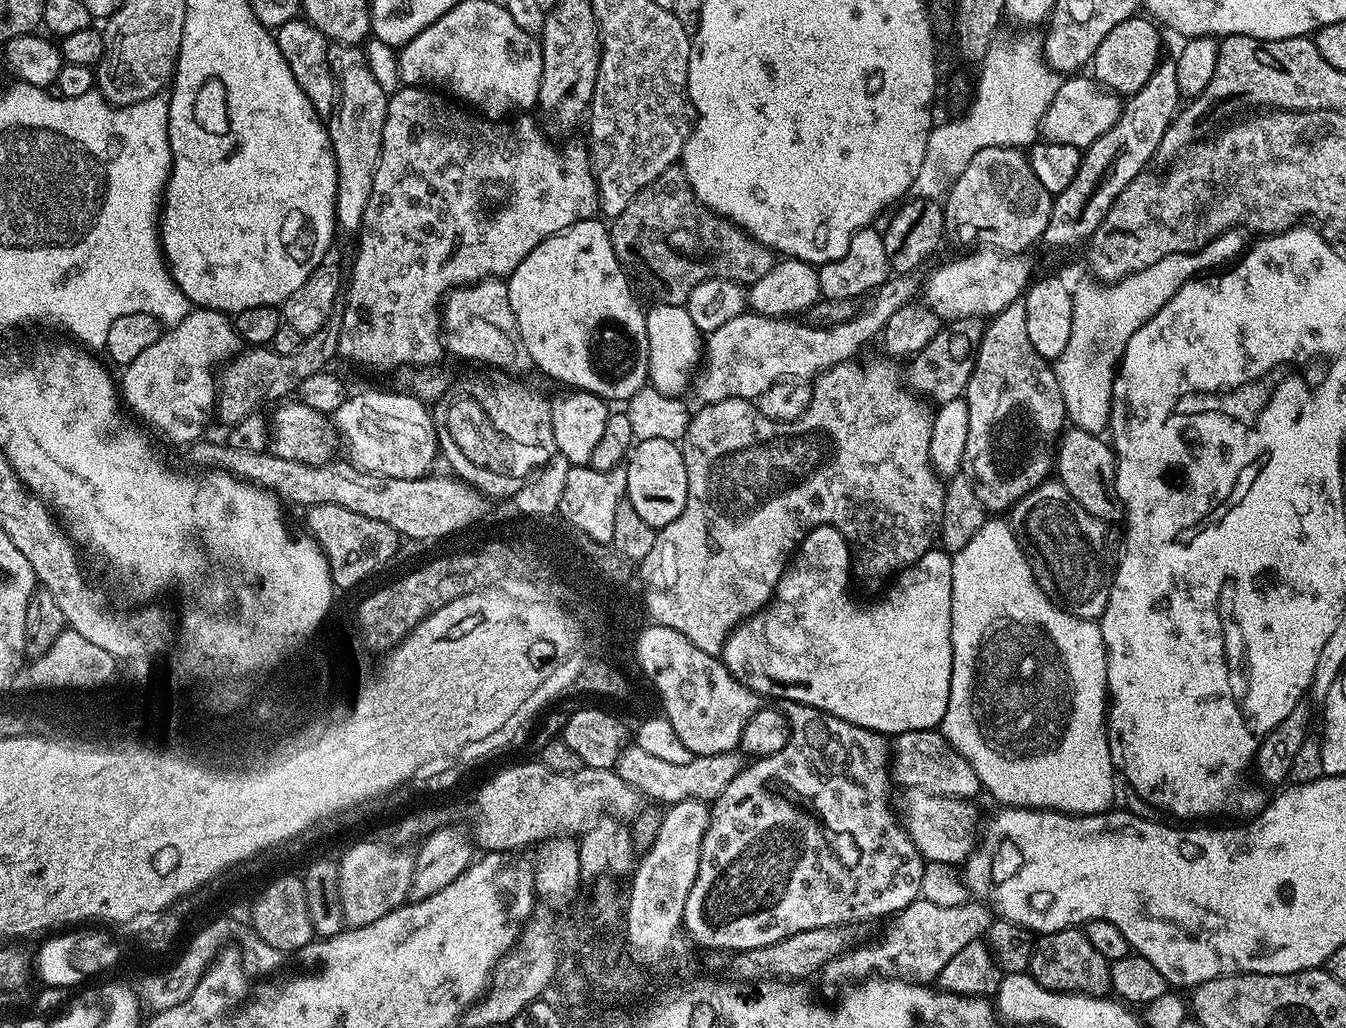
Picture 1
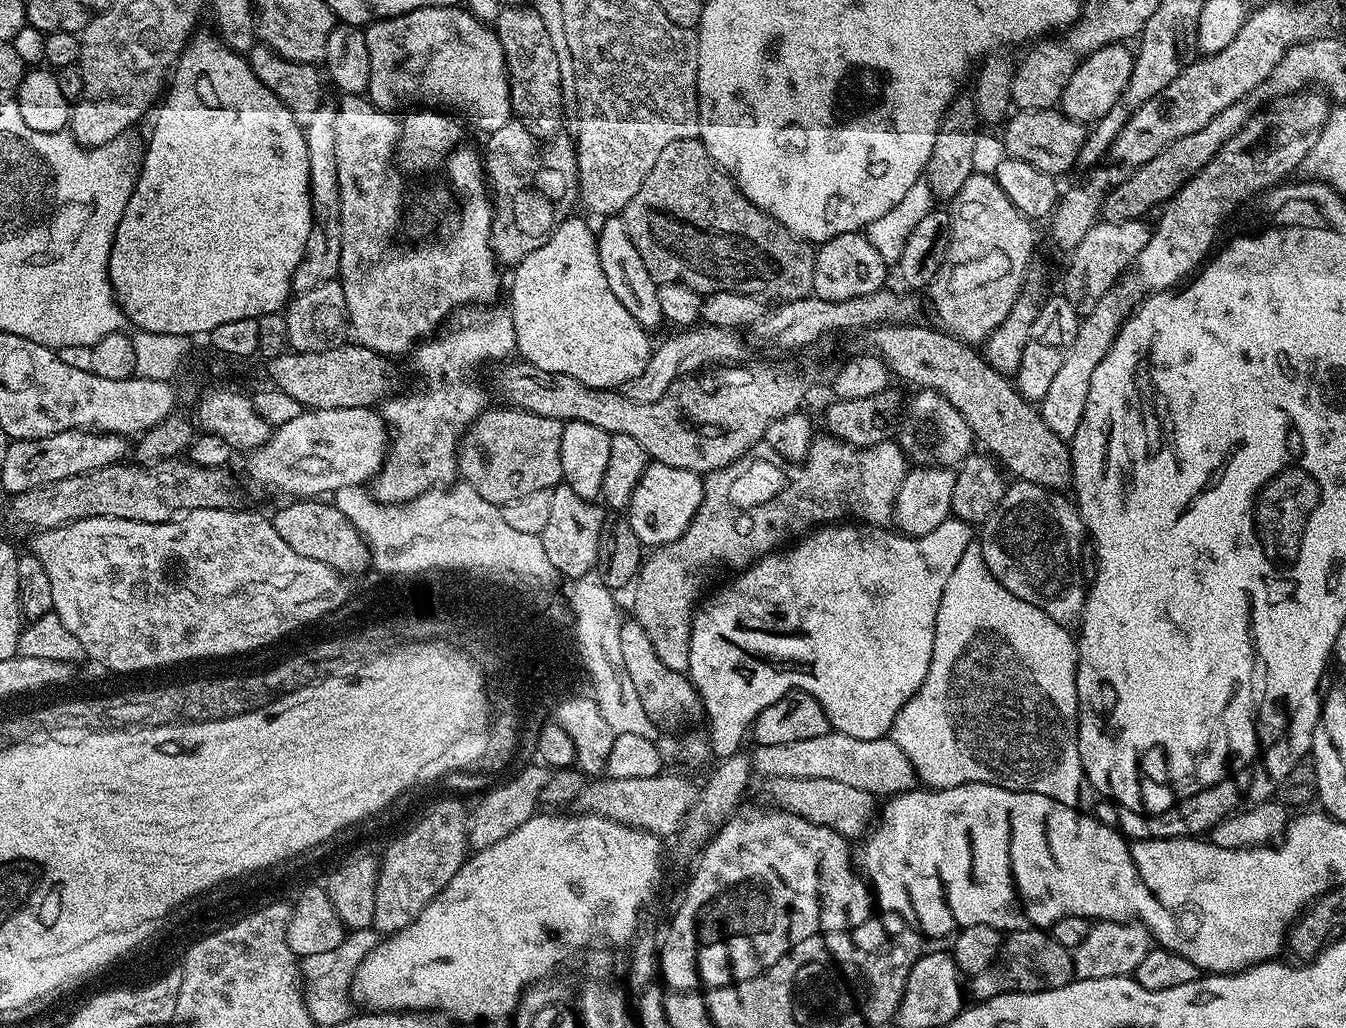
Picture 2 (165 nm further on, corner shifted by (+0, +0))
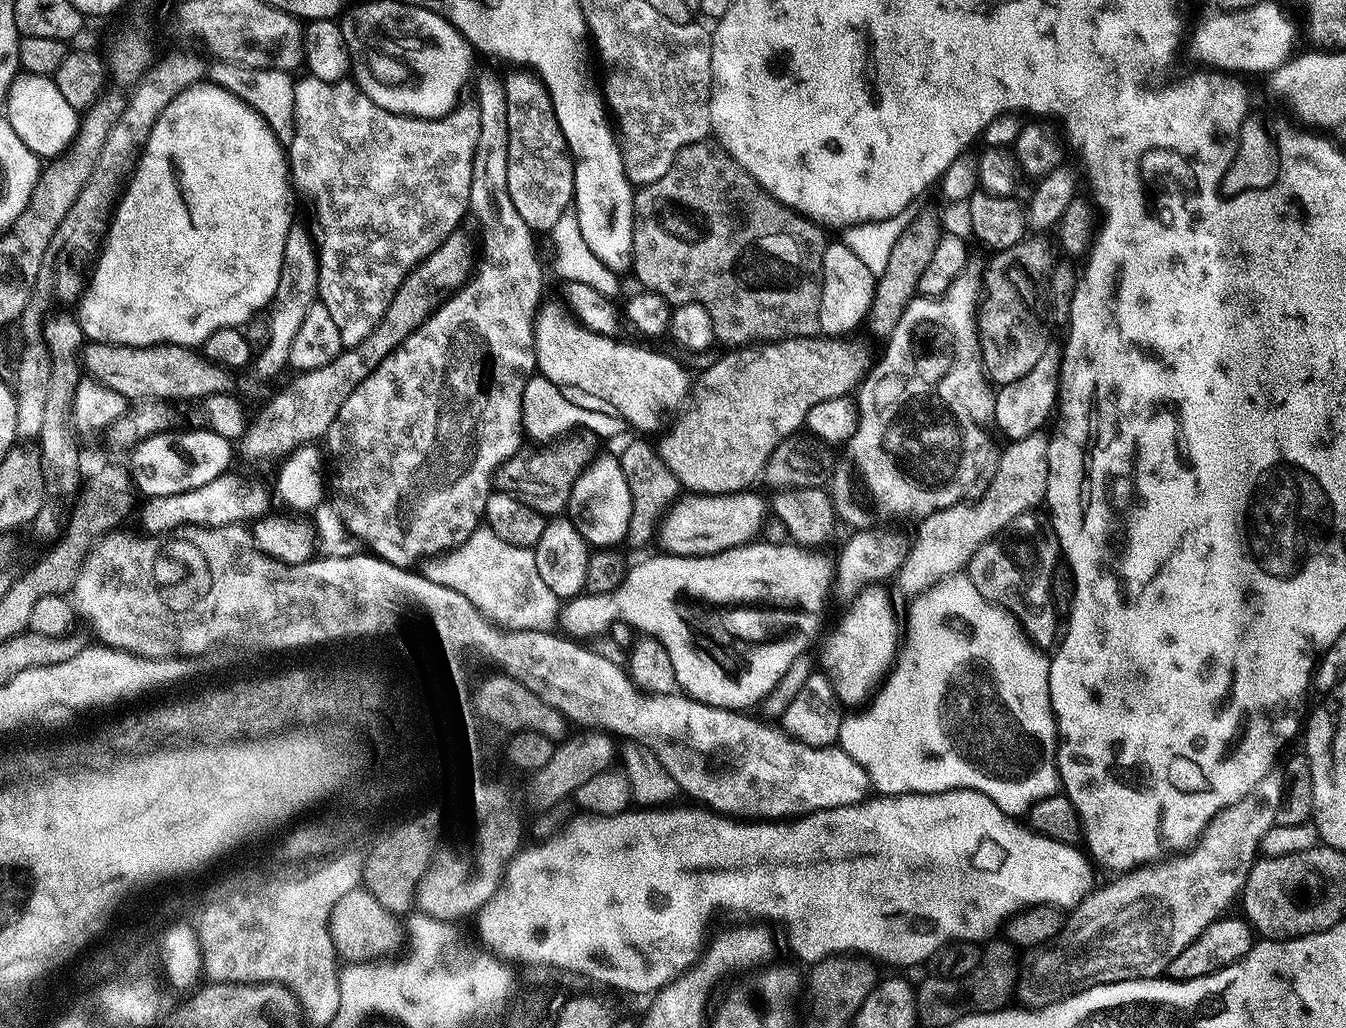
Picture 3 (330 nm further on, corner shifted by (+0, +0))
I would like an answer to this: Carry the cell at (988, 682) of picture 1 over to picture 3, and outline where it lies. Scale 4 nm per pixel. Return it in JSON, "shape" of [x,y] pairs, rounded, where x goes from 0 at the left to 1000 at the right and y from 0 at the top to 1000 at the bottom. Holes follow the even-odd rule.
{"shape":[[[710,556],[708,560],[700,562],[697,566],[694,566],[686,576],[683,576],[682,579],[677,581],[675,591],[675,607],[673,603],[673,614],[670,619],[670,633],[666,641],[662,654],[657,660],[652,672],[647,678],[646,684],[637,696],[632,695],[628,696],[627,701],[624,704],[624,718],[623,721],[623,727],[626,728],[629,733],[632,733],[632,737],[634,737],[634,741],[637,741],[640,745],[640,749],[643,749],[647,766],[652,771],[658,774],[669,774],[674,770],[684,770],[685,772],[691,772],[692,770],[705,770],[710,767],[720,767],[721,768],[727,768],[730,772],[733,772],[733,776],[738,778],[739,782],[743,785],[748,794],[754,794],[756,796],[760,795],[767,785],[769,784],[774,776],[778,774],[784,774],[788,769],[788,765],[788,750],[785,744],[785,730],[786,727],[786,713],[785,710],[785,696],[782,690],[782,683],[780,681],[780,638],[776,631],[773,630],[772,626],[767,624],[764,616],[761,614],[761,610],[757,603],[748,595],[744,589],[741,589],[738,586],[736,586],[733,582],[730,582],[730,578],[727,578],[727,570],[724,570],[724,566],[716,556]]]}

